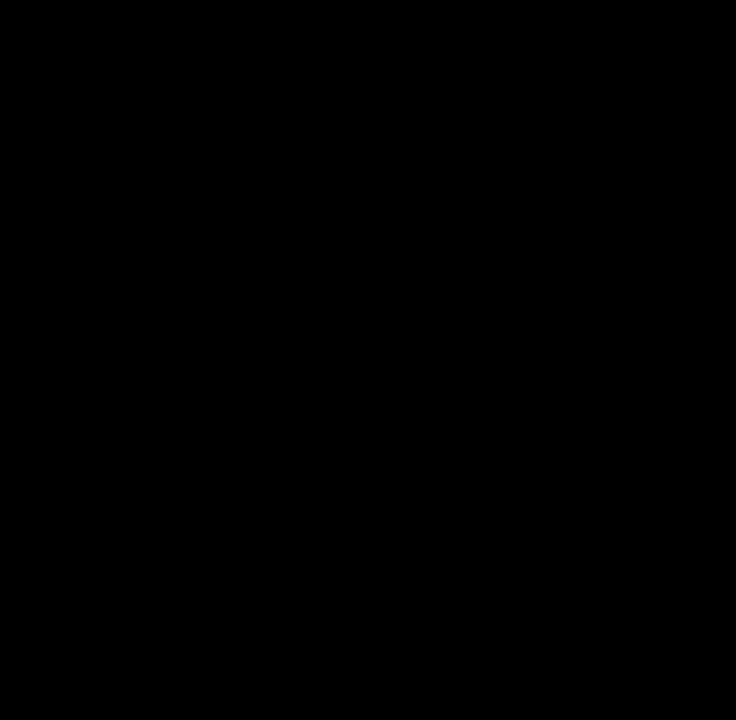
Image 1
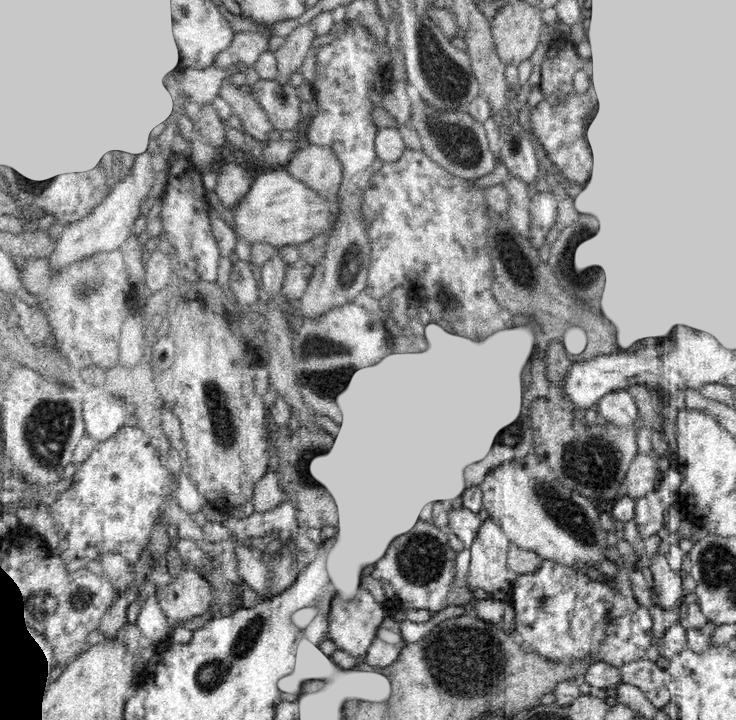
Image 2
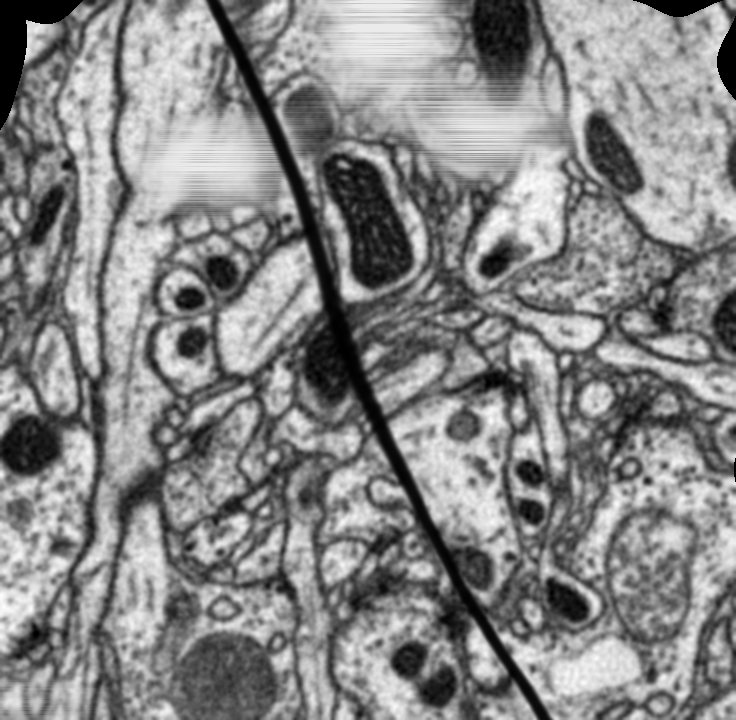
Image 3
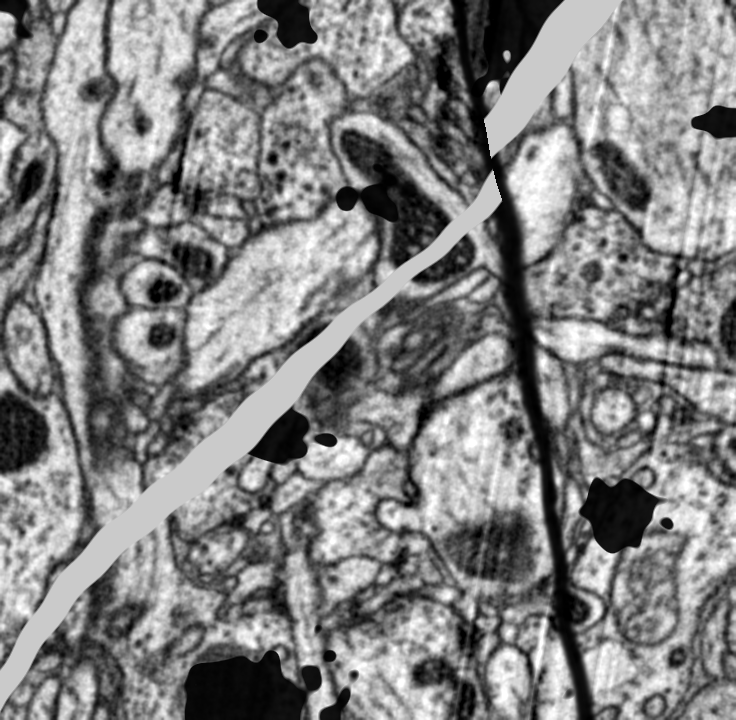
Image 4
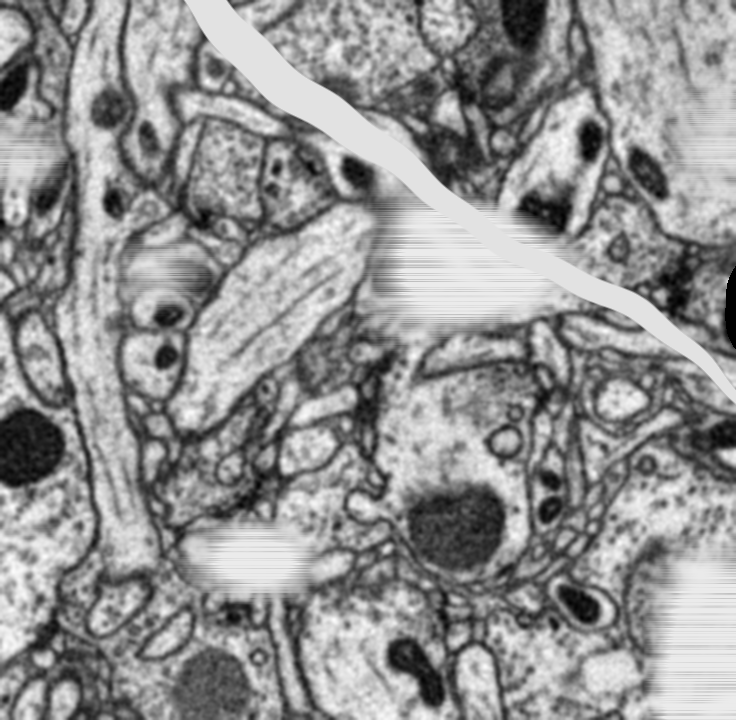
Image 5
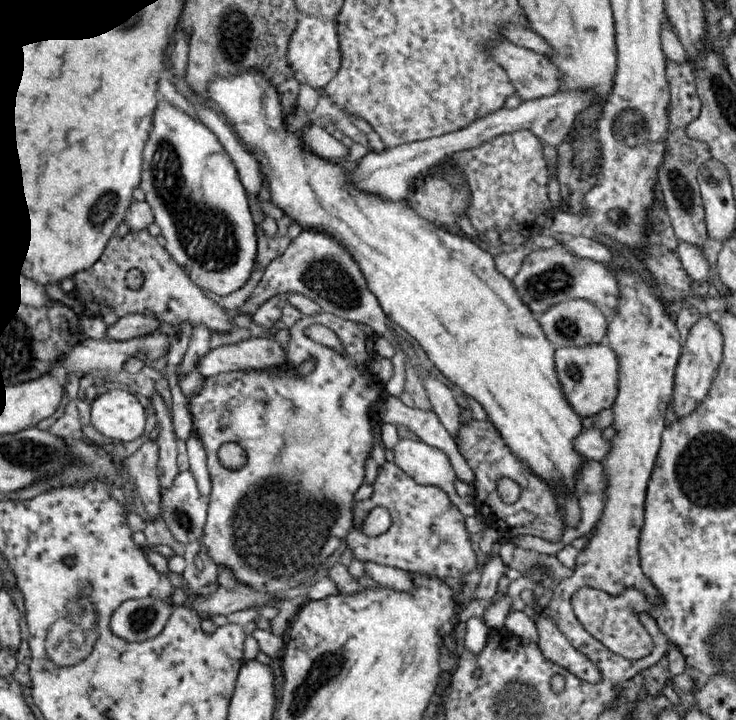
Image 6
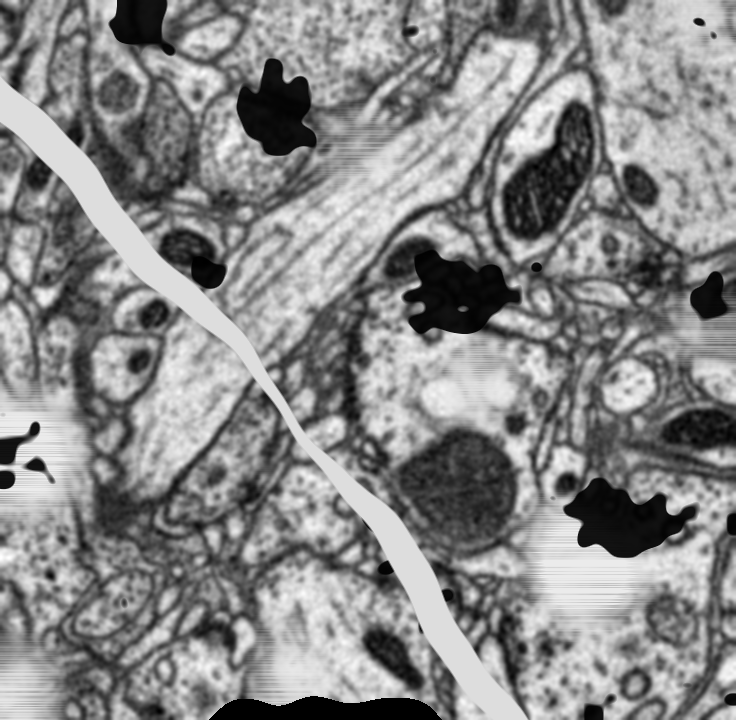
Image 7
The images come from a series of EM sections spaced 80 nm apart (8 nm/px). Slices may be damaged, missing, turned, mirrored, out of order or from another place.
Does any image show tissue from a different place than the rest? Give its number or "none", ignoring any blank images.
2

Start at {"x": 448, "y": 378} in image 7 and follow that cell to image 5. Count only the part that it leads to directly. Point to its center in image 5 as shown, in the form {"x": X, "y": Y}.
{"x": 464, "y": 514}

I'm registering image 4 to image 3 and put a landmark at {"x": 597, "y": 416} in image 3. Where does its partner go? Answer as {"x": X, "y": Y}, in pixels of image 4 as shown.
{"x": 612, "y": 428}

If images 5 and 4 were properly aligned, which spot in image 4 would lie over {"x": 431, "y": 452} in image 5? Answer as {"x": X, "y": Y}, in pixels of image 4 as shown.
{"x": 463, "y": 460}

